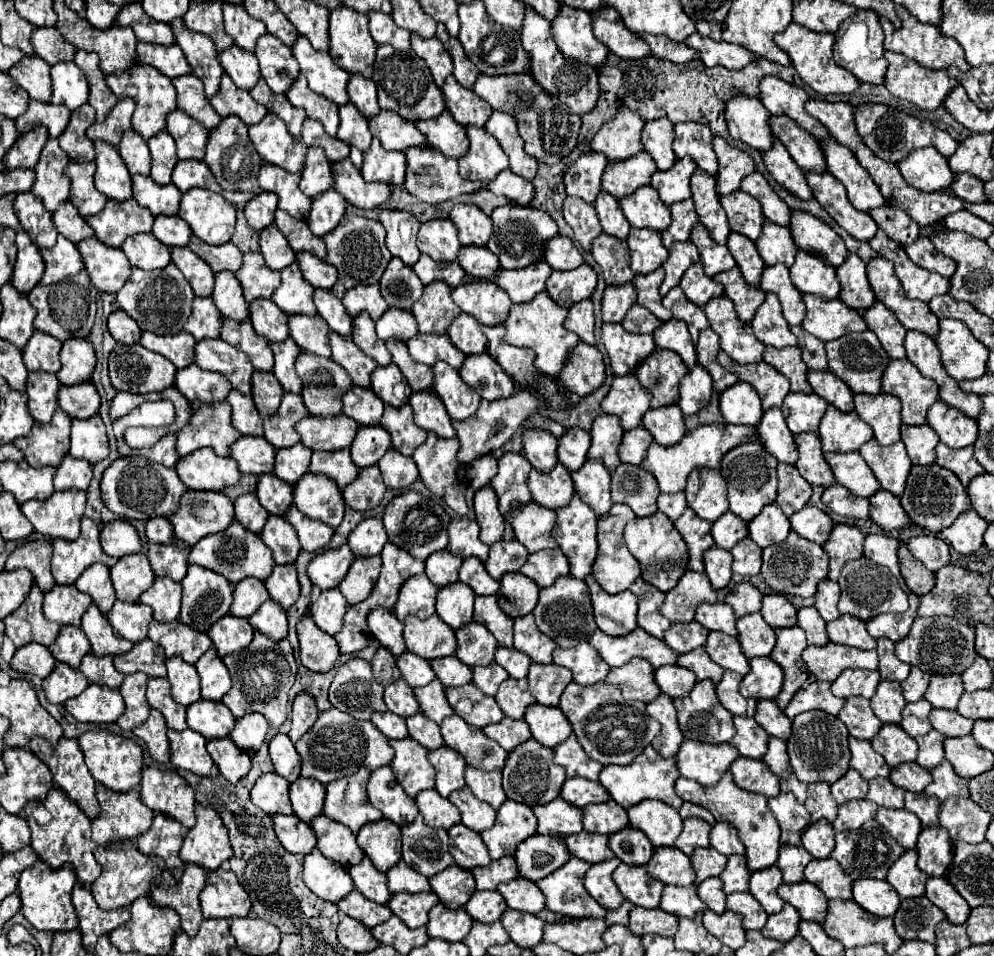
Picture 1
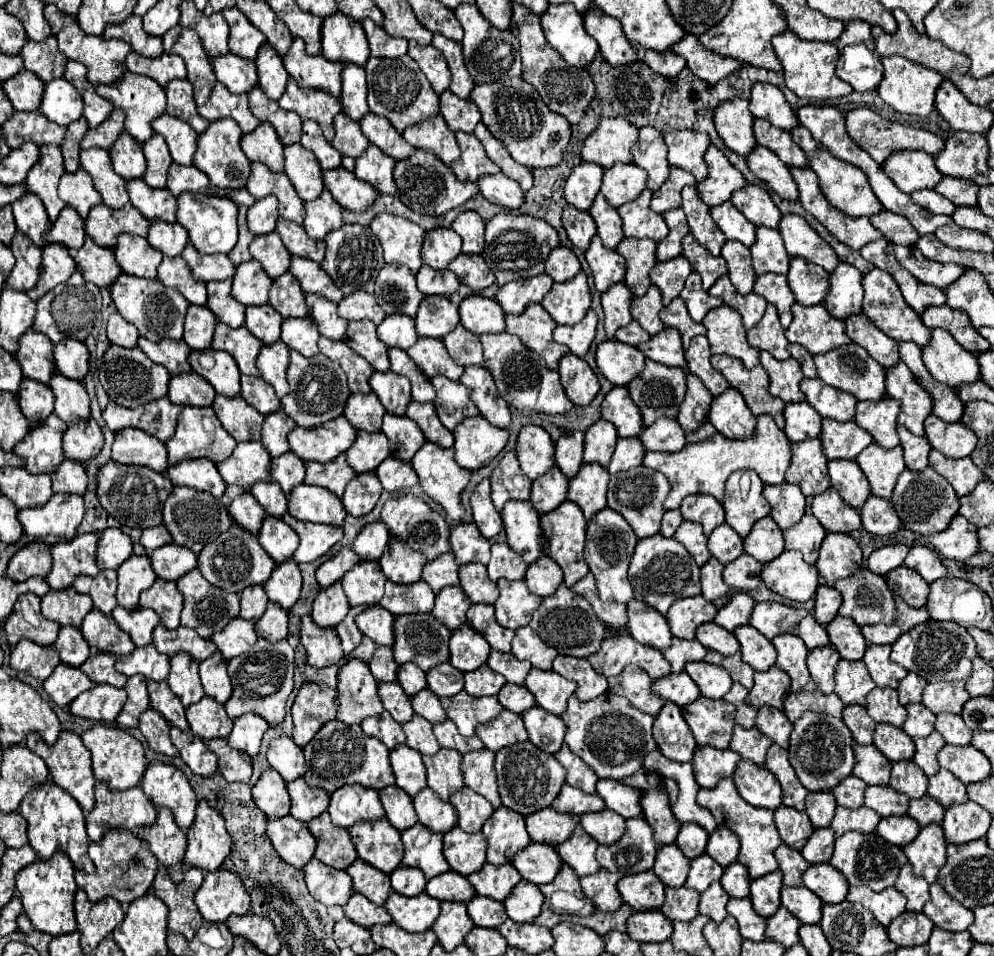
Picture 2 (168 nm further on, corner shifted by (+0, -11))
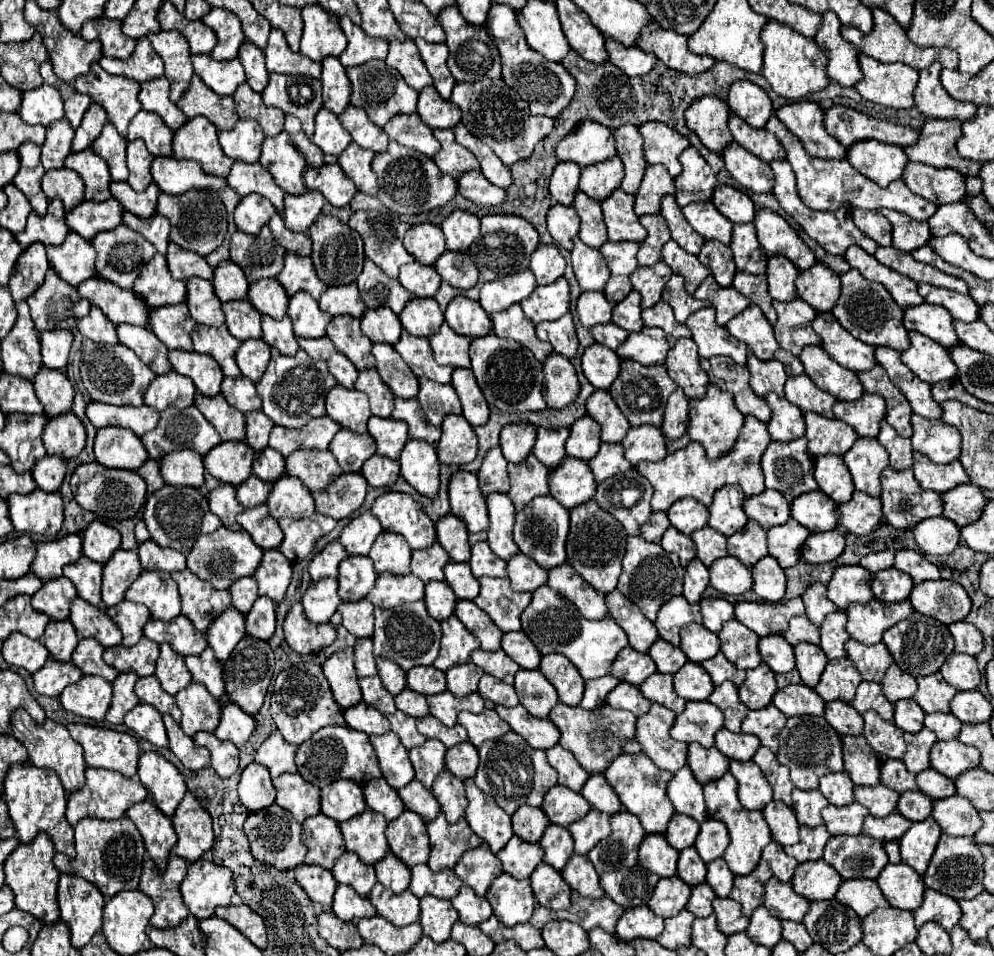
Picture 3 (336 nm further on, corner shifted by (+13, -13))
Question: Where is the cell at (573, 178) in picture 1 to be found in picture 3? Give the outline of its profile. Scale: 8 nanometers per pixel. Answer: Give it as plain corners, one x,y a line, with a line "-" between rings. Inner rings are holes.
558,162
552,170
550,178
550,196
564,206
570,206
574,200
574,194
578,192
578,180
580,180
580,166
574,162

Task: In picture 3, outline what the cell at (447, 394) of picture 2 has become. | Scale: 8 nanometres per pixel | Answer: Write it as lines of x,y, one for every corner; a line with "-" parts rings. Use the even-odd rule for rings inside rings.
422,378
418,402
434,426
440,426
448,414
462,414
460,400
452,384
438,384
434,380

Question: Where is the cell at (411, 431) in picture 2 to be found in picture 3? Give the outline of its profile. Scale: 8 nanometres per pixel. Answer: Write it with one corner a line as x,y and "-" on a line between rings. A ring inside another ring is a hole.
372,416
368,420
368,432
376,440
376,446
378,446
376,452
386,458
392,458
392,460
398,460
400,450
408,442
406,422
394,420
394,418

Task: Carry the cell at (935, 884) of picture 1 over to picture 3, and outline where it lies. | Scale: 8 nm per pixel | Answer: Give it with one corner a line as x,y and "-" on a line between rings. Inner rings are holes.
930,888
924,892
924,902
918,910
914,910
916,928
924,922
938,922
946,932
950,932
960,920
960,906
954,898
946,898
946,894
938,894

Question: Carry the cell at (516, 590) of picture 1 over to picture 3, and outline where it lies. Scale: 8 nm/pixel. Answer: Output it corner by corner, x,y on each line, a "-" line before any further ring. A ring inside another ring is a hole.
480,578
480,594
476,604
492,618
502,632
520,630
520,614
530,604
530,592
514,592
508,578

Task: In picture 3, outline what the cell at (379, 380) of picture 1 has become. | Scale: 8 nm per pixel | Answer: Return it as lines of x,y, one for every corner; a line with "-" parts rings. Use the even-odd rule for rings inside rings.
368,368
368,370
360,370
358,378
354,382
354,388
364,392
370,400
370,410
374,416
380,418
388,418
392,412
392,404
394,404
394,394
390,392
390,388
380,380
376,368

